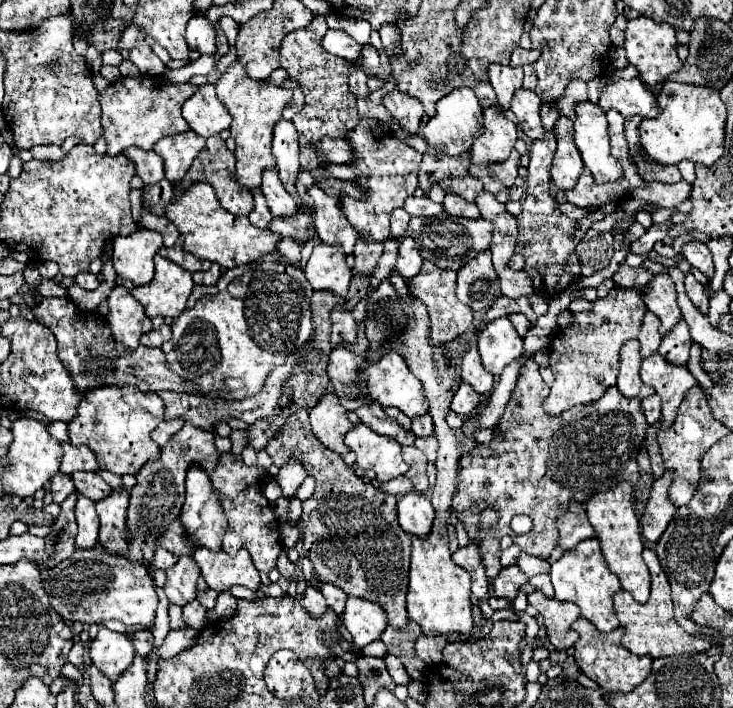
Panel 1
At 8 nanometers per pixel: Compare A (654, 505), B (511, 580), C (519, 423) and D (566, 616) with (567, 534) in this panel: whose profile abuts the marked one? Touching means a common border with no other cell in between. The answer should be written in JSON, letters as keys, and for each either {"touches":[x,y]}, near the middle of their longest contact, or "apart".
{"A":"apart","B":"apart","C":{"touches":[557,525]},"D":"apart"}

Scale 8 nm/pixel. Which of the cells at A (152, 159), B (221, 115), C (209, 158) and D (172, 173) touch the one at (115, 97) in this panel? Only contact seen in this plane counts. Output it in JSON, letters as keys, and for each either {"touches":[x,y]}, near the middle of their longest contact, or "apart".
{"A":{"touches":[138,147]},"B":{"touches":[181,109]},"C":"apart","D":{"touches":[168,136]}}

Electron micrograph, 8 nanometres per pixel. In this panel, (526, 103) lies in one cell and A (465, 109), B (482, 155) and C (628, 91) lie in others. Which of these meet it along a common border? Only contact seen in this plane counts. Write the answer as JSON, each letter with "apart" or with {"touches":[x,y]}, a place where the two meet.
{"A":"apart","B":{"touches":[515,123]},"C":"apart"}

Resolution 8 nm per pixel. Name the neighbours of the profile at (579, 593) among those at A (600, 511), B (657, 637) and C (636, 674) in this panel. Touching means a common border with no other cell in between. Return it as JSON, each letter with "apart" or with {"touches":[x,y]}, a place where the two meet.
{"A":{"touches":[607,563]},"B":{"touches":[614,608]},"C":{"touches":[597,627]}}

